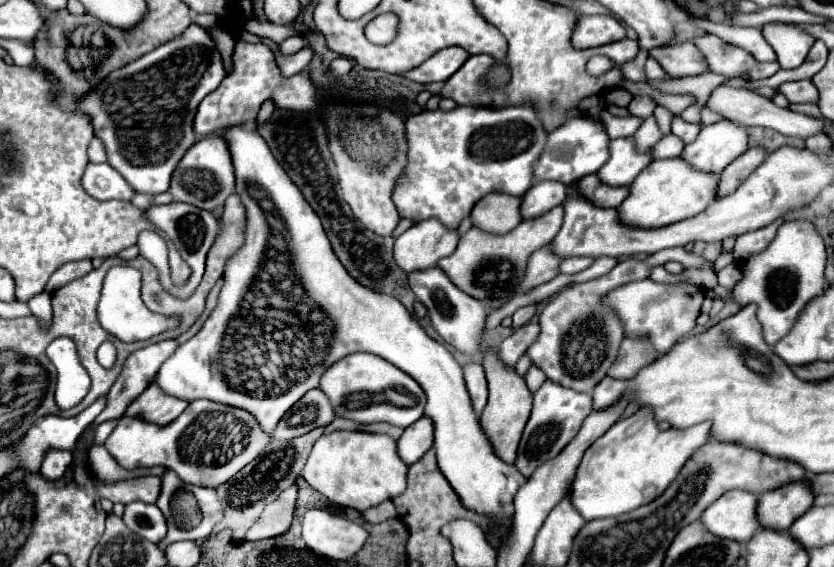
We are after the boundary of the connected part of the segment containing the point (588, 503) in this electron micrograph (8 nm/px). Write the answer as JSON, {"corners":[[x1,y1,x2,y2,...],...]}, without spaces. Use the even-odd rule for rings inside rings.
{"corners":[[637,409,633,415,617,421,603,437,599,437,583,455,583,461,577,469,575,481,573,481,573,495,571,501,575,509,587,519,605,519,605,517,619,517,623,513,629,513,653,499,657,499,677,477,681,471,681,465,693,457,695,449,701,449,705,443,711,441,711,423,701,423,689,429,667,429,661,431,657,427,657,421,653,417,653,409]]}

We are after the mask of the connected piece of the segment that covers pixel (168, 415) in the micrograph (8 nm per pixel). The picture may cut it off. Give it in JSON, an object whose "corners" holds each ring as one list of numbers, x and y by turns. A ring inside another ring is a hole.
{"corners":[[153,381,125,411,127,417,141,417,149,423,155,425,167,425,171,423,175,417,179,417,183,413,183,409,189,403,177,397,169,397,167,393,163,393,159,389,159,385]]}

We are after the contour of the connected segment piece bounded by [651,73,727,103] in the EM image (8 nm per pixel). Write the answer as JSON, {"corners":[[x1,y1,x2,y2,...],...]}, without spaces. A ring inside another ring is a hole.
{"corners":[[703,73,697,77,685,77,685,79,669,79,669,81,655,81,653,87,665,91,665,93,691,93,697,97,699,103,705,103,709,99,709,93,723,85,727,77,715,75,715,73]]}

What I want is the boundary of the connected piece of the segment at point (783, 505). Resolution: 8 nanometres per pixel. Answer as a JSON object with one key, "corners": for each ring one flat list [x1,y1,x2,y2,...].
{"corners":[[805,479,787,483,779,489,767,491,759,497,757,517,761,527,769,529,789,529,789,525,807,513,815,501,815,493,809,493]]}

